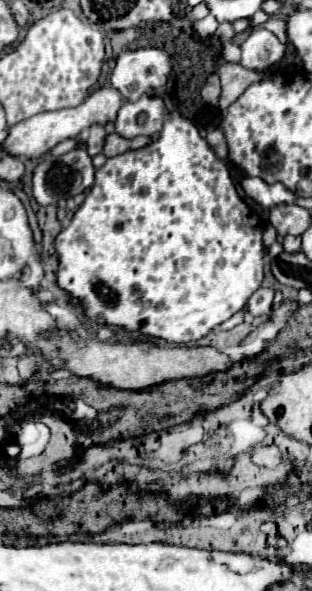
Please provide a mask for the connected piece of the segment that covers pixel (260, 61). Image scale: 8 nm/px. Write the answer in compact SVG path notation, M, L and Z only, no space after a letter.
M255 28L241 44L241 50L241 64L249 70L271 68L285 56L285 44L281 44L279 38L265 28Z

